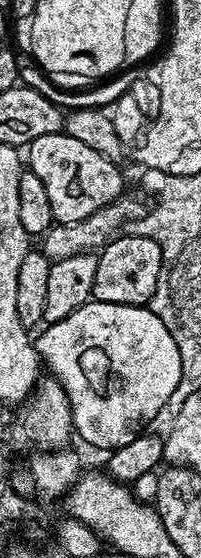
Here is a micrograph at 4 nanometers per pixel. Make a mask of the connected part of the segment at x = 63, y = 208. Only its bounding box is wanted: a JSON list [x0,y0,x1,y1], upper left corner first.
[26,133,126,223]

